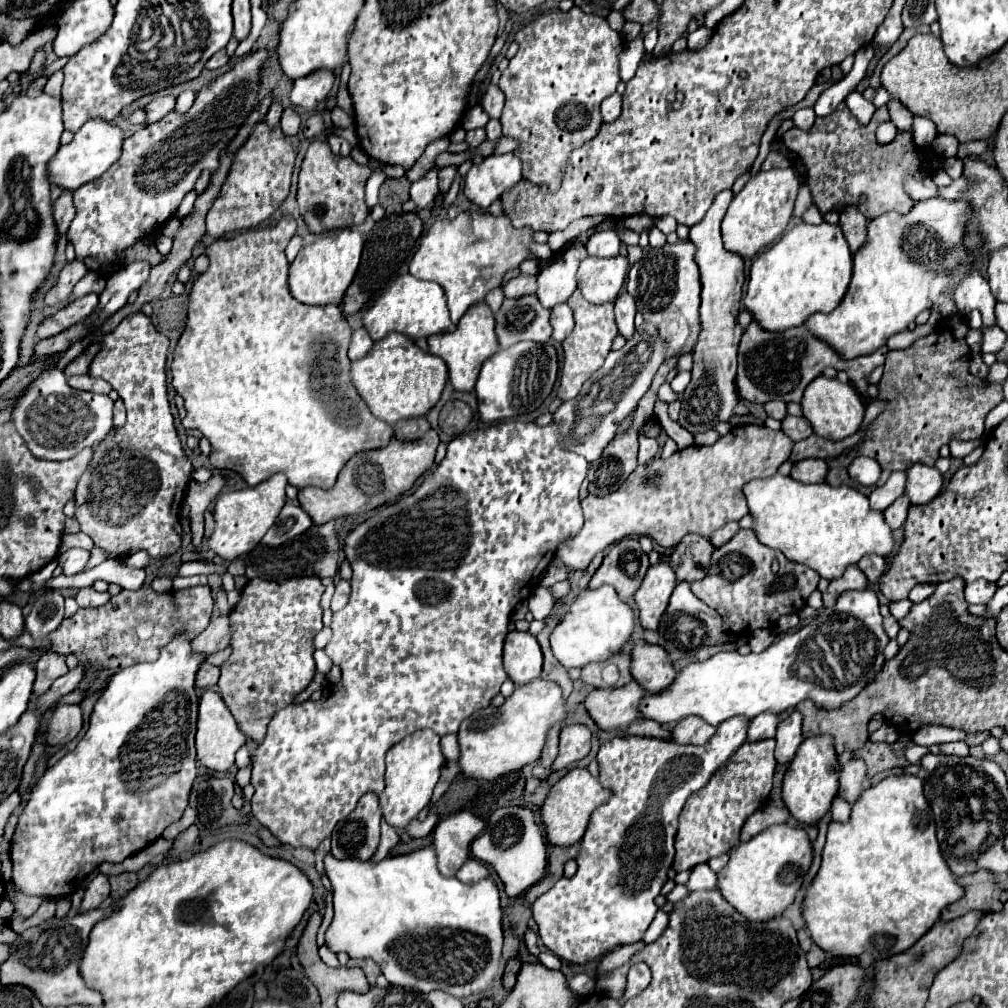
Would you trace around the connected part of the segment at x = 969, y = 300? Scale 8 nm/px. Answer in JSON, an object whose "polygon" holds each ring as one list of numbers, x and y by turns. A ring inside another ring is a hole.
{"polygon":[[973,270,967,280,957,290,957,308,963,316,967,316,971,310,979,310,983,316,983,326,993,326,995,324,995,298,989,290,987,280]]}

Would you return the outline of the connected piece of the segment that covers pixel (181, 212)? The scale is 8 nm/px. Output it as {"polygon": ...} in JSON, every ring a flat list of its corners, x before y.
{"polygon":[[189,192,189,194,183,198,183,202,181,202,179,210,175,212,175,216,177,216,177,218,187,216,187,214,193,210,193,202,195,202,195,198,197,198,197,194,195,194,195,192]]}

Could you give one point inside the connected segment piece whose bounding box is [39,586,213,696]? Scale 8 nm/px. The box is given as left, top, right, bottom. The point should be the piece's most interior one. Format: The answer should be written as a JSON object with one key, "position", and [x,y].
{"position":[139,623]}

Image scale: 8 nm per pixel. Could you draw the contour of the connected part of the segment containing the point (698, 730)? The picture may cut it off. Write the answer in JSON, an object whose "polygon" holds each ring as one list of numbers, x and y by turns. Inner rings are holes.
{"polygon":[[687,716,675,726,675,730,671,734,671,740,679,742,679,744,695,744,695,746,701,744,703,746,705,742,709,742,709,738,715,730,717,728,707,724,703,718]]}

